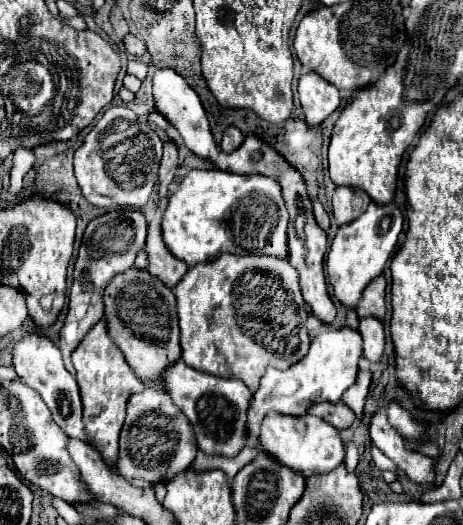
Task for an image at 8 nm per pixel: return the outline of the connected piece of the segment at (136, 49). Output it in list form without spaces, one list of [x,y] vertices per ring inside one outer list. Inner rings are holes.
[[[134,33],[124,37],[124,47],[126,47],[126,51],[130,55],[136,55],[136,57],[142,57],[146,53],[146,43],[138,35],[134,35]]]

